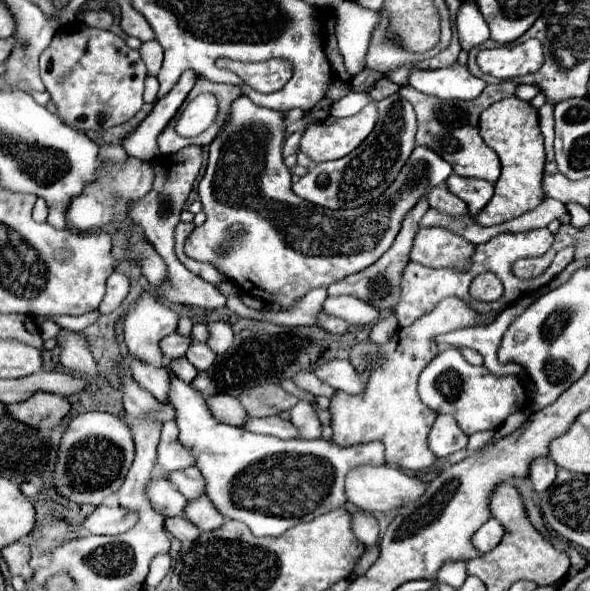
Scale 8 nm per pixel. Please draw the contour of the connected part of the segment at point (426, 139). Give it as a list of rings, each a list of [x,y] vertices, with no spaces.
[[[512,81],[489,84],[481,92],[479,98],[469,100],[469,102],[463,102],[463,100],[441,100],[441,98],[435,98],[435,96],[421,94],[413,86],[403,86],[399,90],[399,94],[405,100],[409,100],[413,104],[413,108],[415,108],[415,114],[417,114],[415,144],[417,146],[427,146],[433,152],[437,152],[443,160],[447,160],[453,166],[453,170],[459,176],[481,178],[481,180],[487,180],[487,182],[495,184],[499,174],[501,174],[501,162],[499,162],[499,156],[483,142],[483,138],[479,134],[479,124],[477,124],[479,122],[479,114],[489,104],[514,94],[515,96],[521,96],[523,100],[533,100],[539,94],[539,86],[535,86],[535,84],[521,84],[521,86],[518,86]]]

